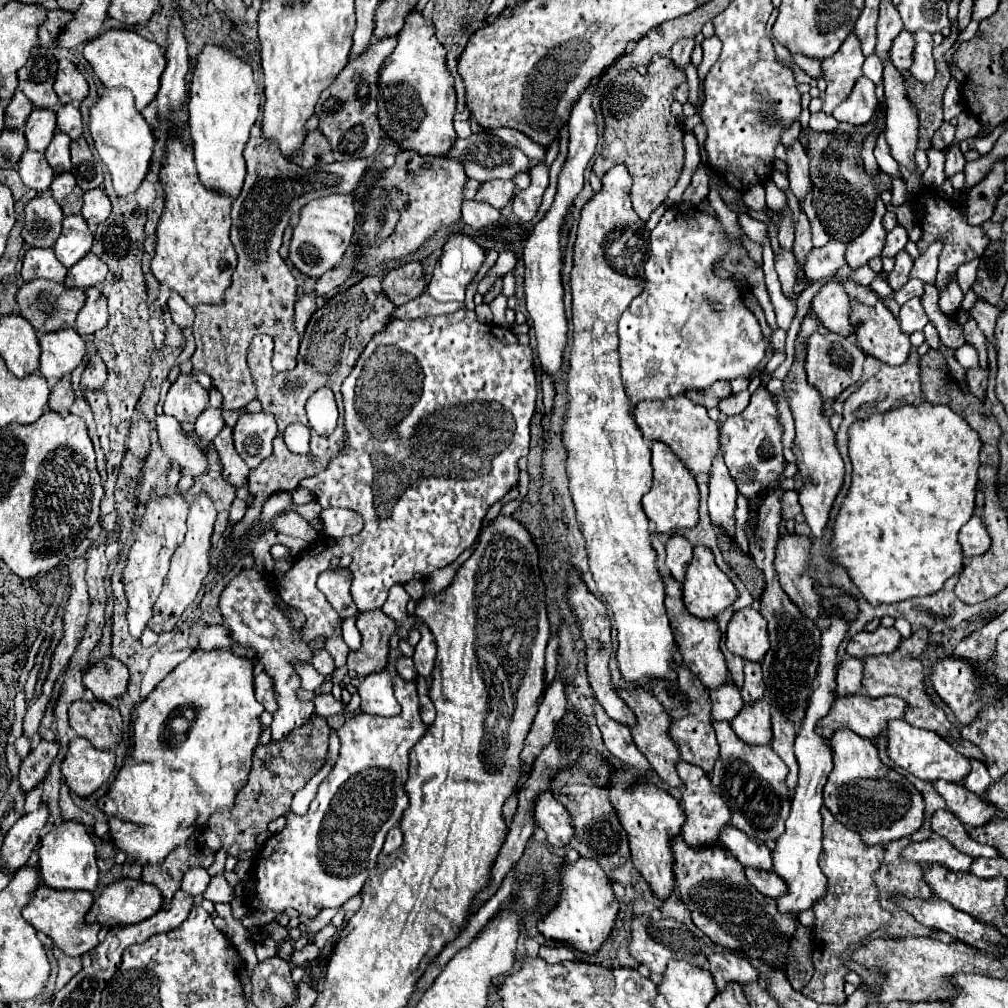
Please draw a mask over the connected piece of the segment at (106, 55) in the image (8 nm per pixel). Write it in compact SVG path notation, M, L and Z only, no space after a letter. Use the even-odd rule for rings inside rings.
M110 29L110 31L98 35L96 39L92 39L90 43L86 43L82 55L92 65L96 77L106 87L130 89L138 111L142 111L156 97L158 87L160 87L160 75L166 67L164 49L158 43L148 41L130 29Z

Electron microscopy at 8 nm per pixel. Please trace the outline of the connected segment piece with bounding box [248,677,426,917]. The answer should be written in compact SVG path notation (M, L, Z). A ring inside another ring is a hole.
M394 677L394 695L402 707L402 713L396 717L374 717L360 715L346 719L344 725L336 731L340 739L340 757L330 775L320 783L314 801L306 815L298 817L288 813L286 827L282 833L272 835L260 859L254 863L252 891L248 895L248 905L252 909L272 909L276 913L294 907L302 915L316 917L322 909L338 909L352 895L362 891L364 881L370 877L376 867L376 859L382 851L386 833L400 823L404 809L408 807L406 781L408 781L408 753L416 741L426 733L424 723L420 721L420 705L416 695L416 683L402 677Z

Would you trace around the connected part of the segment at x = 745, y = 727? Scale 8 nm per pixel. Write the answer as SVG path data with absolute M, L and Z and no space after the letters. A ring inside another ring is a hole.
M760 699L752 705L744 705L736 719L730 721L736 735L748 745L770 745L772 729L770 729L770 703Z

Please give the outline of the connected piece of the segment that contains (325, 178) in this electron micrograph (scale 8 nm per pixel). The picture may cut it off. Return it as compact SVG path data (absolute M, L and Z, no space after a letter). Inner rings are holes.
M254 129L254 133L248 139L248 145L244 149L244 161L246 161L246 179L242 193L234 199L232 205L232 231L230 239L238 253L238 267L232 275L228 293L224 293L222 305L198 305L194 309L196 319L192 325L192 333L196 339L196 351L192 355L194 369L202 369L212 377L214 387L224 395L224 409L240 409L246 407L252 399L256 399L256 389L252 385L252 375L248 369L247 353L248 343L254 335L266 333L276 337L274 341L274 354L272 366L278 372L294 369L297 363L297 355L300 347L300 335L294 331L292 317L294 317L294 303L296 303L296 281L286 267L284 259L278 255L278 249L282 245L282 233L292 217L292 213L298 213L306 203L312 199L332 195L332 193L352 193L362 179L364 171L368 169L366 159L348 159L340 163L330 163L324 167L312 167L302 169L298 165L292 165L280 155L280 149L272 145L268 139L264 139L262 133Z

